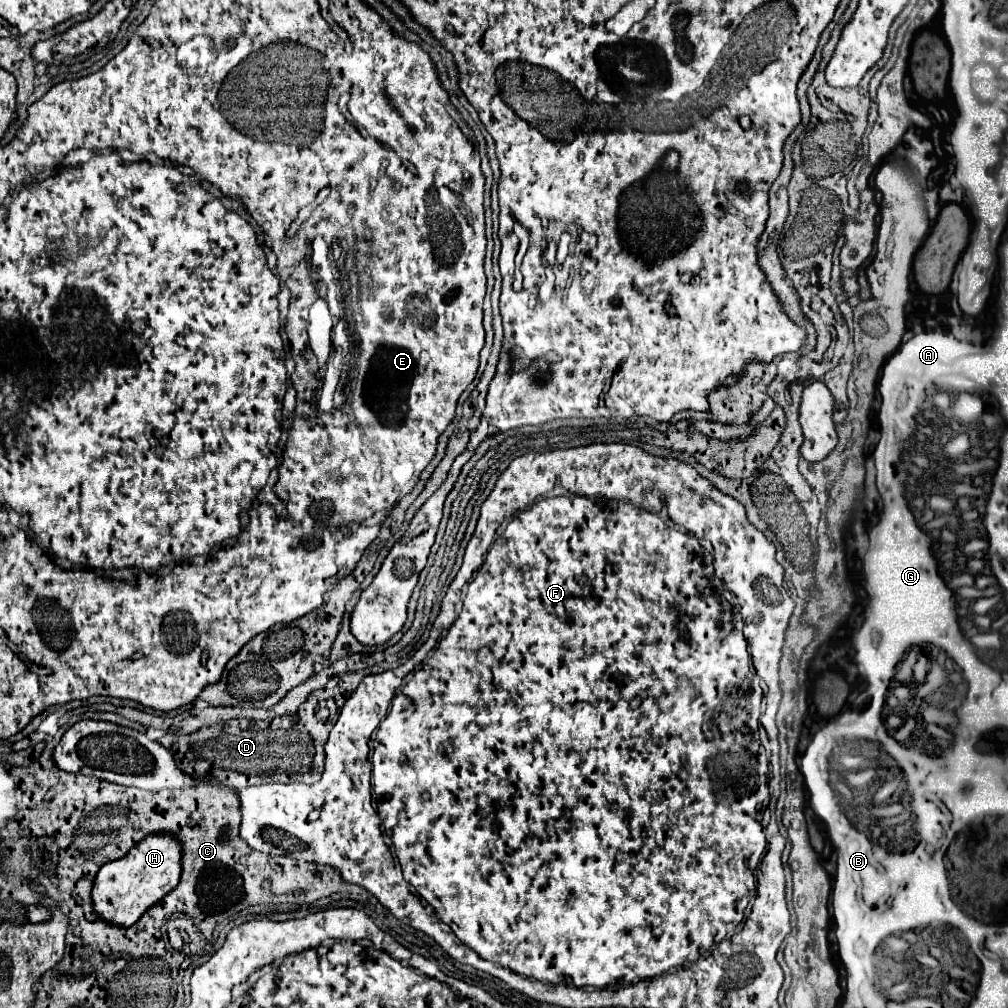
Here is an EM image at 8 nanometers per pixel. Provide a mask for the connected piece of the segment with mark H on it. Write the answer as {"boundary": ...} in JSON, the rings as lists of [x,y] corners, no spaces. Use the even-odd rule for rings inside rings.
{"boundary":[[[152,833],[138,841],[126,857],[102,865],[96,875],[92,901],[98,915],[114,925],[134,925],[148,907],[170,893],[182,873],[182,841],[172,833]]]}

